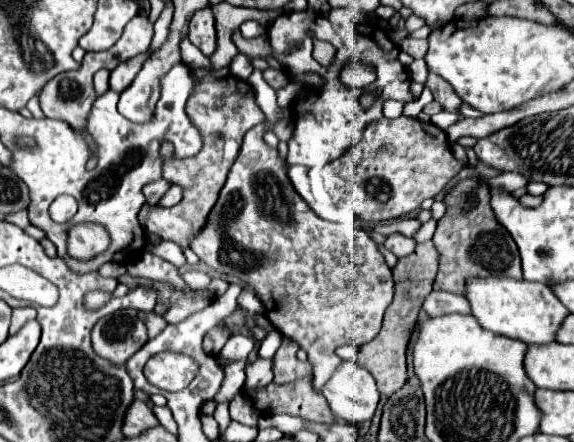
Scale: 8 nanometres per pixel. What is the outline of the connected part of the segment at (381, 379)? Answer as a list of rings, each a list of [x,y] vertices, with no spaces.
[[[431,240],[417,244],[413,254],[399,258],[397,266],[393,268],[395,296],[393,296],[391,306],[385,312],[383,328],[371,342],[359,346],[359,354],[357,354],[355,362],[361,368],[365,368],[367,372],[371,372],[383,398],[389,398],[407,382],[407,346],[409,346],[411,334],[415,330],[419,310],[421,310],[427,294],[433,290],[437,268],[439,268],[439,252]]]

